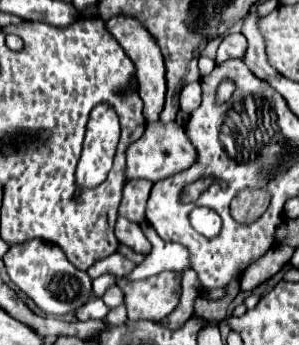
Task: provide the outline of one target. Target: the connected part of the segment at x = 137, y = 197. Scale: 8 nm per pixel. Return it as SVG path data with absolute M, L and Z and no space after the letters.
M131 179L127 181L127 187L123 189L123 201L119 207L119 215L127 217L127 219L137 219L139 225L145 219L145 203L149 199L149 191L151 191L153 183L151 181L143 181L143 179Z

